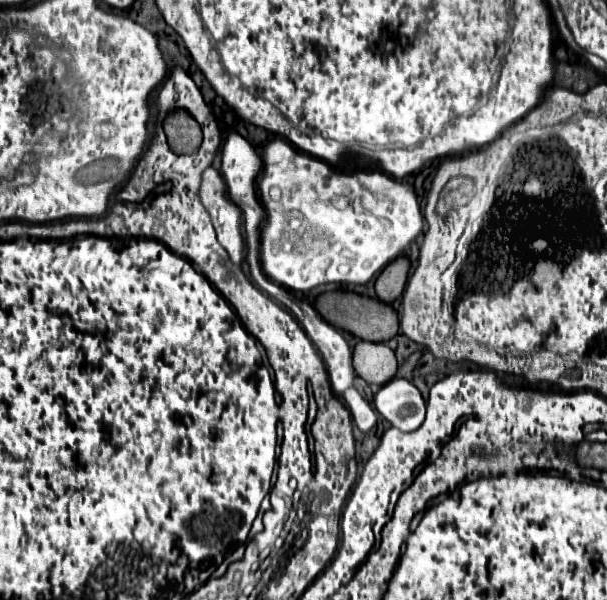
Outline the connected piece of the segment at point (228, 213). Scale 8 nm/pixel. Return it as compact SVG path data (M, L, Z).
M207 168L201 184L201 202L211 214L213 226L221 246L227 250L233 264L243 262L243 236L241 236L241 210L227 198L227 186L223 176L215 168Z

